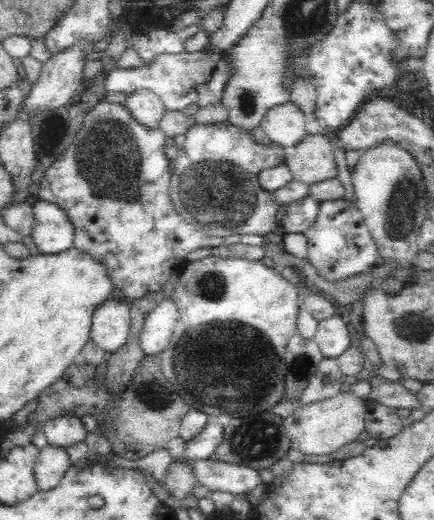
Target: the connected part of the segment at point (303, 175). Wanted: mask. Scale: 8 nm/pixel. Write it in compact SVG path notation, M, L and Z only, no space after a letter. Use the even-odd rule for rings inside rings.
M312 133L293 148L285 160L293 180L310 186L336 178L338 171L332 150L333 143L323 133Z

